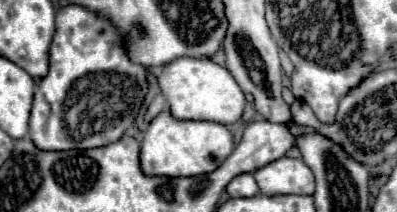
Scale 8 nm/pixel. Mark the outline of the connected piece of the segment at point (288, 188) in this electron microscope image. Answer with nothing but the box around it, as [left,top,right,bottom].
[254,156,314,194]

